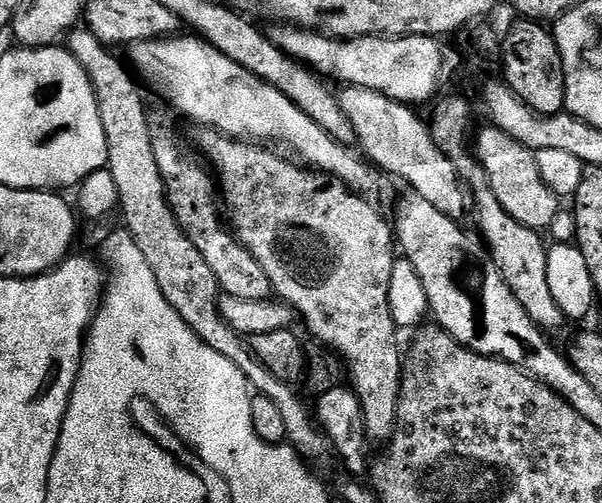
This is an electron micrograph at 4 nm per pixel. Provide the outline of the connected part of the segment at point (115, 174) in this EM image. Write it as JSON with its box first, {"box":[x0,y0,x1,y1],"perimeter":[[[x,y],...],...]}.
{"box":[68,29,332,468],"perimeter":[[[89,29],[71,31],[68,50],[82,62],[82,66],[90,74],[90,81],[98,98],[100,125],[104,125],[104,137],[108,145],[106,167],[112,173],[112,181],[116,185],[118,207],[126,222],[123,224],[132,241],[136,241],[140,253],[144,253],[144,258],[156,277],[156,285],[160,285],[164,301],[168,301],[168,305],[172,305],[172,309],[180,313],[182,320],[196,333],[196,337],[200,337],[200,341],[204,341],[204,345],[216,349],[220,357],[228,357],[228,361],[232,361],[232,365],[240,369],[247,384],[257,394],[268,397],[268,401],[276,404],[280,417],[284,417],[286,443],[294,448],[295,453],[311,468],[328,466],[332,444],[326,438],[326,432],[318,426],[311,408],[309,411],[302,404],[303,396],[298,396],[291,384],[272,377],[272,373],[268,373],[268,369],[264,369],[264,365],[260,365],[260,361],[251,353],[243,336],[236,334],[218,316],[220,292],[216,277],[212,269],[208,269],[208,261],[200,257],[200,249],[196,249],[196,245],[188,241],[184,229],[180,229],[166,200],[166,186],[156,165],[156,153],[152,153],[152,122],[150,123],[150,115],[146,112],[146,99],[142,96],[143,88],[139,80],[132,74],[131,68],[125,62],[122,64],[110,52],[113,50],[99,41]]]}

